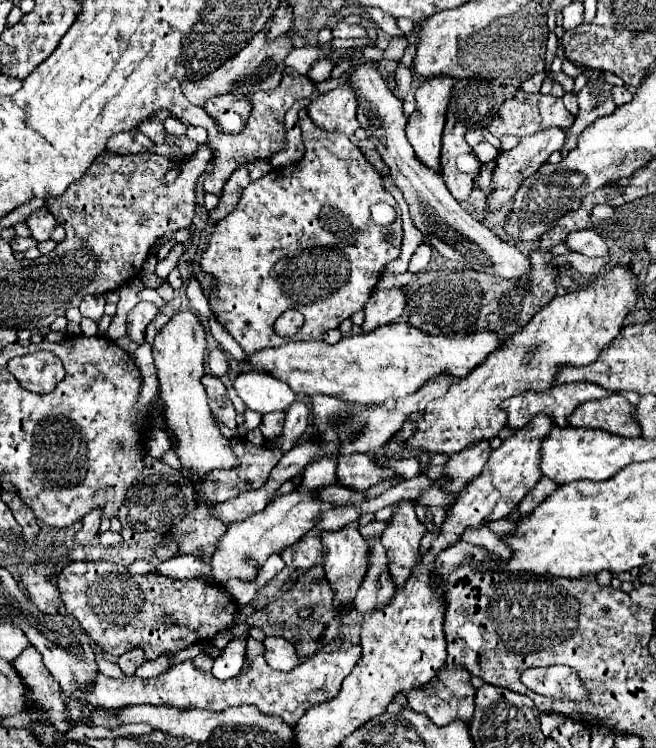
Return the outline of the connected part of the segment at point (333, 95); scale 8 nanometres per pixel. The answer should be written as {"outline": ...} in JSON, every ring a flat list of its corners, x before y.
{"outline":[[339,86,317,96,307,112,311,120,325,130,337,130,351,136,359,128,355,92,347,86]]}

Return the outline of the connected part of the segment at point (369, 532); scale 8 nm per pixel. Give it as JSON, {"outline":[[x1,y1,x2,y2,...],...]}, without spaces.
{"outline":[[373,520,365,526,359,526,359,532,365,536,365,542,369,544,369,556,371,556,367,576,353,600,353,608,359,614,383,608,395,594,395,582,391,580,391,574,387,568,387,550,381,546,379,534,387,524,388,520]]}

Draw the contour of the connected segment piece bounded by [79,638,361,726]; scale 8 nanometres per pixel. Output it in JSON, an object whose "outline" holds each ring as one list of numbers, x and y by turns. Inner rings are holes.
{"outline":[[249,638,247,642,256,643,254,652,247,654,250,662,247,672,227,680,217,680,211,676,211,672,201,674,187,660,183,664,175,664,171,670,149,680,139,680,133,676,123,676,121,680,113,680,103,674,97,674,95,684,89,690,81,690,79,696,103,708,125,708,135,704,155,704,155,706,167,704,175,708,189,708,189,710,205,708,205,710,219,712,228,707,255,705,261,712,281,716,289,726,295,726,297,720,307,712,307,708,335,698,335,694,341,688,341,682,349,676,349,672,357,664,357,650,361,650,359,644,351,644,349,648,335,650,335,652,317,652,313,658,303,660,291,672,277,672,267,666,263,658,264,646,253,638]]}

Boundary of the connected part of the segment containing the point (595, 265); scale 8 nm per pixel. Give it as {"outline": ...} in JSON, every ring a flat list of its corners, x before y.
{"outline":[[569,252,569,254,563,254,563,256,553,256,551,260,553,260,553,264,557,264,557,266,571,264,571,268,575,268,575,270,577,270,579,274,583,274,583,276,597,276,597,274,603,272,605,266,609,264,609,256,587,258,587,256,577,254,577,252]]}

